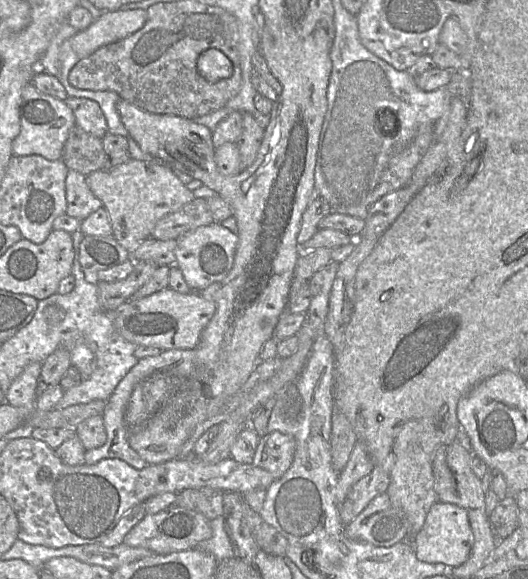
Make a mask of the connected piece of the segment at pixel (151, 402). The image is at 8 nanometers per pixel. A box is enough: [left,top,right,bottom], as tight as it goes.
[85,348,195,470]

